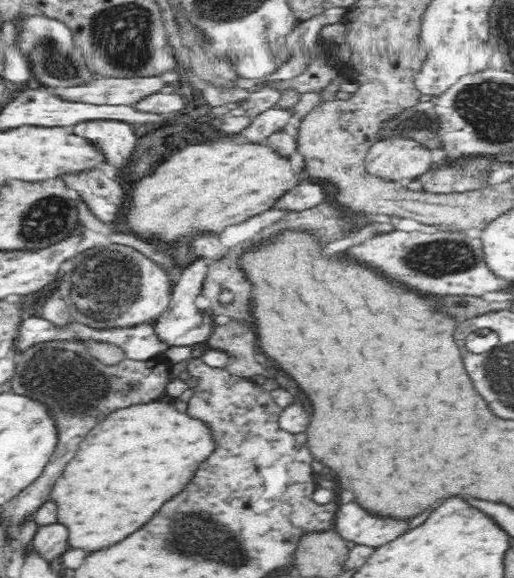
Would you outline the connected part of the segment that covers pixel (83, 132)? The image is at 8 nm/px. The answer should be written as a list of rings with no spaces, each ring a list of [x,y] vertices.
[[[86,121],[73,127],[74,135],[83,137],[102,155],[103,164],[116,169],[116,180],[125,178],[124,169],[128,167],[136,149],[136,137],[132,135],[134,130],[130,129],[130,125],[119,121]]]

